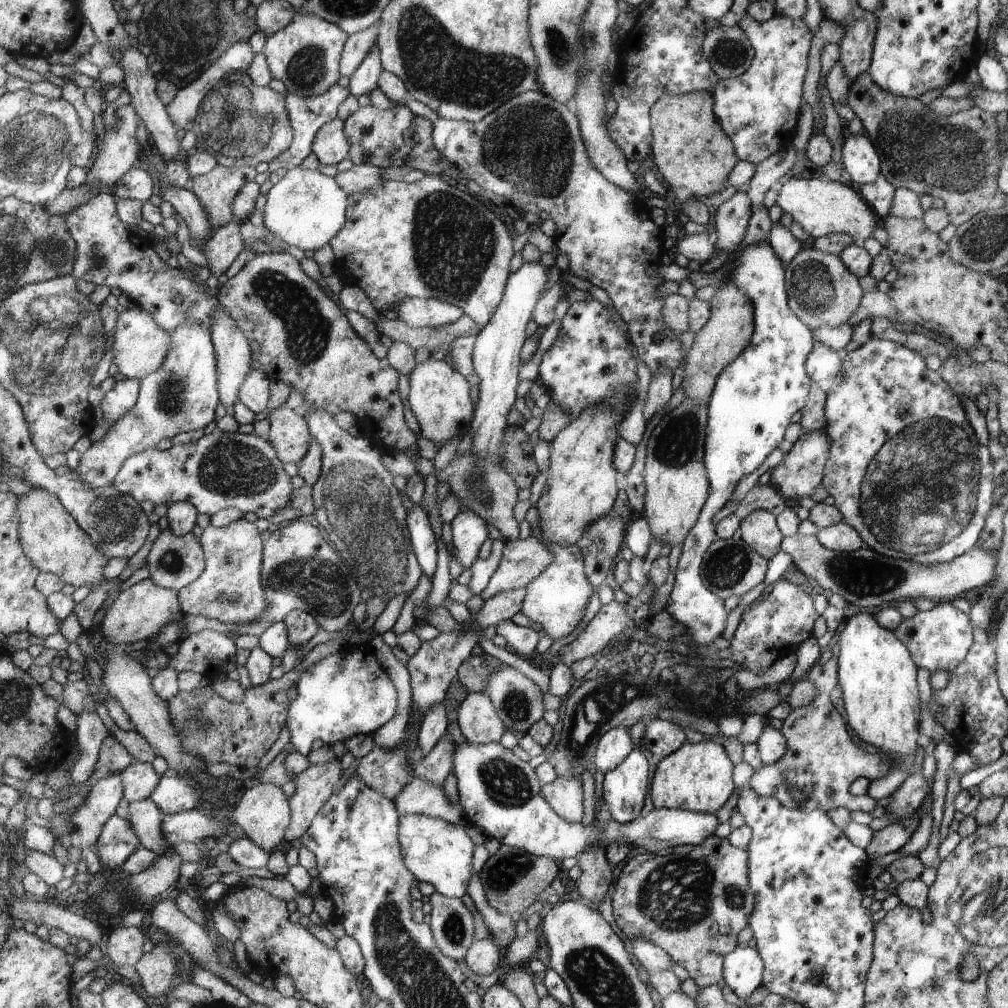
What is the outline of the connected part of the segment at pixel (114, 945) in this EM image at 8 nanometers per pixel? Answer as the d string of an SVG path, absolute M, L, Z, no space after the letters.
M123 924L114 927L106 940L108 958L116 967L134 966L142 958L146 937L144 928L124 927Z

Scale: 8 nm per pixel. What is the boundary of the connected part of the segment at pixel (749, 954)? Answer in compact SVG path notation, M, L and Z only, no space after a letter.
M737 946L723 962L724 982L741 999L747 999L762 986L765 971L766 964L756 947Z

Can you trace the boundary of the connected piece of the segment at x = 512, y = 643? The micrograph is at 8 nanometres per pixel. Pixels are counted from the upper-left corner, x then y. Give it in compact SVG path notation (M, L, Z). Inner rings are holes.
M511 620L499 622L495 627L496 632L506 639L508 646L516 655L526 659L537 655L536 644L544 635L541 629L521 627Z

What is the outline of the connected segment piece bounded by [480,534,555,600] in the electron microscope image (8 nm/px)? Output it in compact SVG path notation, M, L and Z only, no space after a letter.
M538 537L505 541L498 568L490 577L481 597L526 587L555 561L553 552Z

